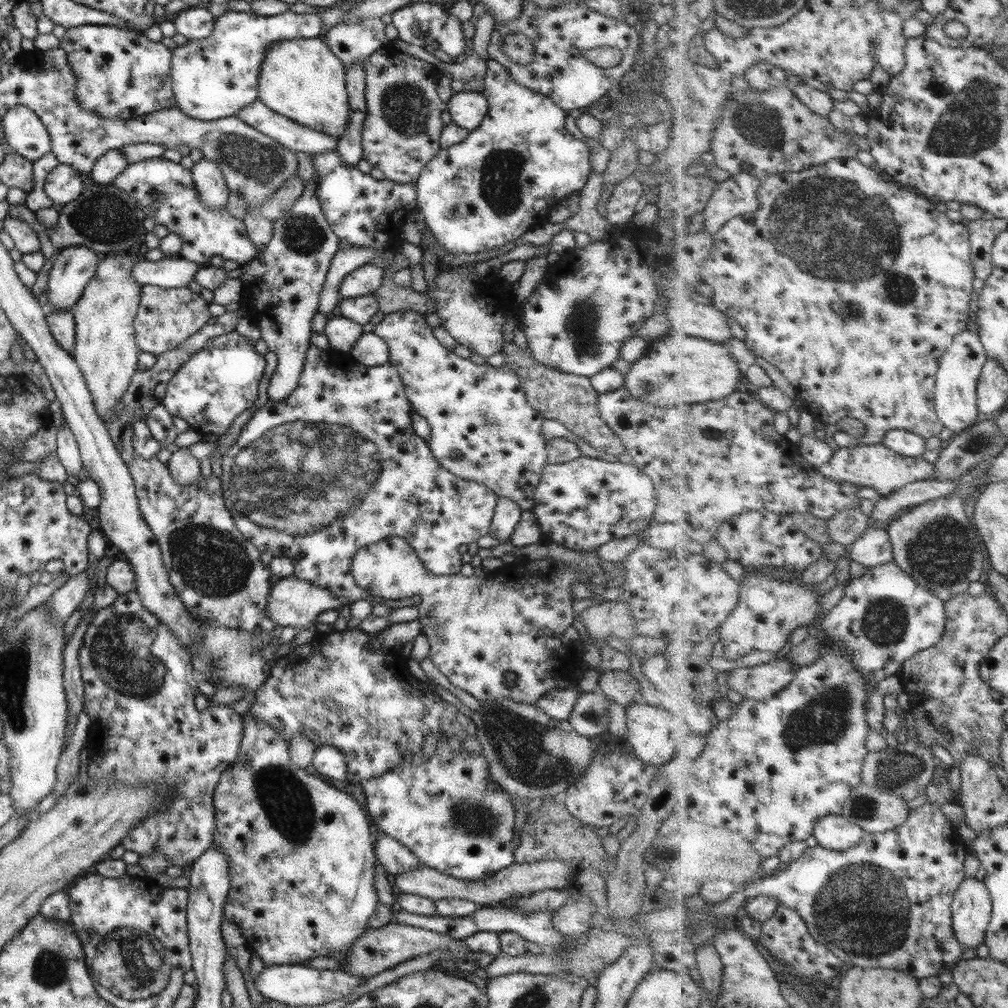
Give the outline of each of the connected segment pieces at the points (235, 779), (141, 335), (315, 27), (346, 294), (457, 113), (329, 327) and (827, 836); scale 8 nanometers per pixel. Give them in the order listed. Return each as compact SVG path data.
M248 711L241 715L241 721L243 721L243 733L240 733L237 758L231 766L227 766L227 770L221 772L221 777L211 794L213 811L215 811L212 846L220 848L220 852L226 858L227 873L229 873L227 876L229 890L222 906L224 919L239 929L239 934L243 936L244 944L248 950L253 951L265 967L279 966L280 964L301 965L305 960L311 960L315 956L337 958L345 956L355 939L369 928L367 921L373 916L373 910L375 910L375 904L378 901L373 884L373 879L375 879L373 868L377 862L373 847L375 832L371 827L371 822L366 812L351 796L340 792L330 785L329 781L317 779L311 774L307 774L304 769L296 768L289 759L288 743L279 738L268 724L251 718Z
M147 285L141 286L139 294L133 331L135 343L140 351L157 356L167 350L173 350L198 332L211 318L207 311L209 304L200 294L190 292L187 287L163 289Z
M287 10L275 16L257 16L250 11L228 11L215 17L209 36L187 41L171 50L170 79L174 106L195 120L211 121L236 114L242 106L257 98L260 66L269 47L283 39L315 38L319 36L321 26L323 22L317 12L297 14Z
M370 263L359 266L354 272L345 274L339 286L341 300L373 295L383 280L384 270Z
M469 90L451 94L446 102L451 123L468 131L479 126L487 114L487 107L487 101L480 92Z
M340 316L329 318L322 332L328 346L334 351L349 353L351 347L364 334L362 326Z
M830 815L814 825L814 838L823 848L847 850L863 842L866 830L842 815Z

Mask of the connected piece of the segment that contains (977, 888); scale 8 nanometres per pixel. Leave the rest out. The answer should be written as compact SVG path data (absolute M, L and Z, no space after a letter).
M971 876L959 886L952 905L955 936L967 948L979 948L986 941L994 904L984 880Z

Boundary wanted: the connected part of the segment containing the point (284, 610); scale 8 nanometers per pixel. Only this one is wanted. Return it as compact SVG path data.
M294 576L277 579L271 583L265 602L264 613L271 620L272 624L282 628L291 626L291 628L306 629L310 628L316 614L325 612L325 610L339 610L341 602L333 596L328 590L317 588L304 580L299 580Z

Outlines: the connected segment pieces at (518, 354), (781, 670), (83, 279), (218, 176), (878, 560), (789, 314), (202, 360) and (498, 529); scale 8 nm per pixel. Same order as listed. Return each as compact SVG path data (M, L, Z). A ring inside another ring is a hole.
M515 340L503 341L500 352L504 355L504 364L512 371L518 374L520 387L525 394L525 400L529 406L538 410L543 418L557 420L569 432L573 432L577 438L581 438L594 448L596 451L606 452L618 456L624 450L622 442L607 428L607 425L598 415L597 396L595 390L590 386L590 380L587 377L575 376L574 374L565 374L554 368L545 368L539 364L526 350L521 350L515 343Z
M780 656L765 664L746 665L727 671L728 680L724 690L732 689L745 699L769 700L795 680L797 668Z
M69 246L59 250L51 264L47 279L49 310L69 312L83 294L85 286L95 274L102 255L84 246Z
M204 158L189 169L193 188L205 208L224 208L229 191L220 170Z
M870 527L850 548L850 559L867 567L894 561L894 546L885 529Z
M853 157L834 159L833 161L826 162L824 165L815 165L810 169L803 169L801 172L786 171L778 175L768 175L763 180L762 185L758 188L758 199L760 207L754 212L747 215L736 216L725 223L723 228L720 228L714 234L715 250L709 255L709 260L703 262L702 278L705 285L705 292L712 301L712 304L721 310L725 315L735 320L741 328L746 332L746 339L744 340L747 347L755 352L758 356L764 358L770 364L774 365L788 380L796 391L796 396L803 403L803 408L806 409L814 419L820 420L823 424L839 424L841 418L845 416L853 417L859 420L865 426L864 435L860 437L852 436L841 430L836 431L833 434L834 441L839 447L856 447L857 445L880 445L884 442L887 432L889 430L901 429L910 430L919 434L923 438L933 438L933 436L939 436L941 430L946 426L939 418L938 411L935 408L935 394L936 383L938 382L938 368L942 360L942 356L948 351L948 348L953 344L954 338L959 334L967 331L967 322L969 322L969 312L971 312L971 294L973 294L973 280L975 280L976 272L975 266L973 266L972 244L970 241L970 230L968 229L967 222L963 221L957 224L957 222L951 221L946 213L939 212L937 205L931 202L930 199L923 198L923 196L917 196L914 190L909 192L907 190L901 190L897 186L893 186L893 182L882 173L874 165L861 164L859 160Z
M236 331L229 332L223 336L207 341L207 344L192 354L174 373L167 384L165 395L160 401L171 416L182 418L189 429L213 439L228 431L233 418L241 414L243 410L249 409L257 400L257 386L263 378L265 360L259 355L254 344L249 342Z
M497 497L490 522L489 536L498 540L498 544L508 542L521 513L522 510L516 502L513 502L513 499Z

